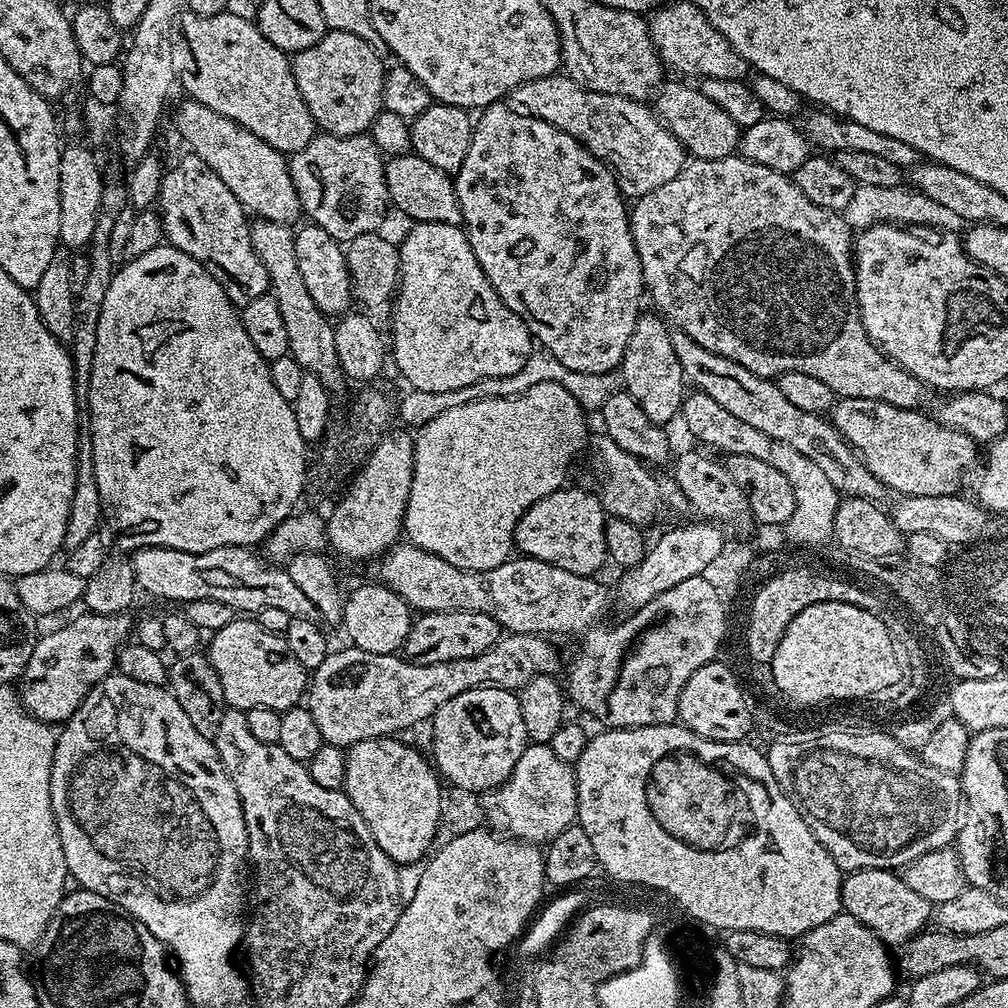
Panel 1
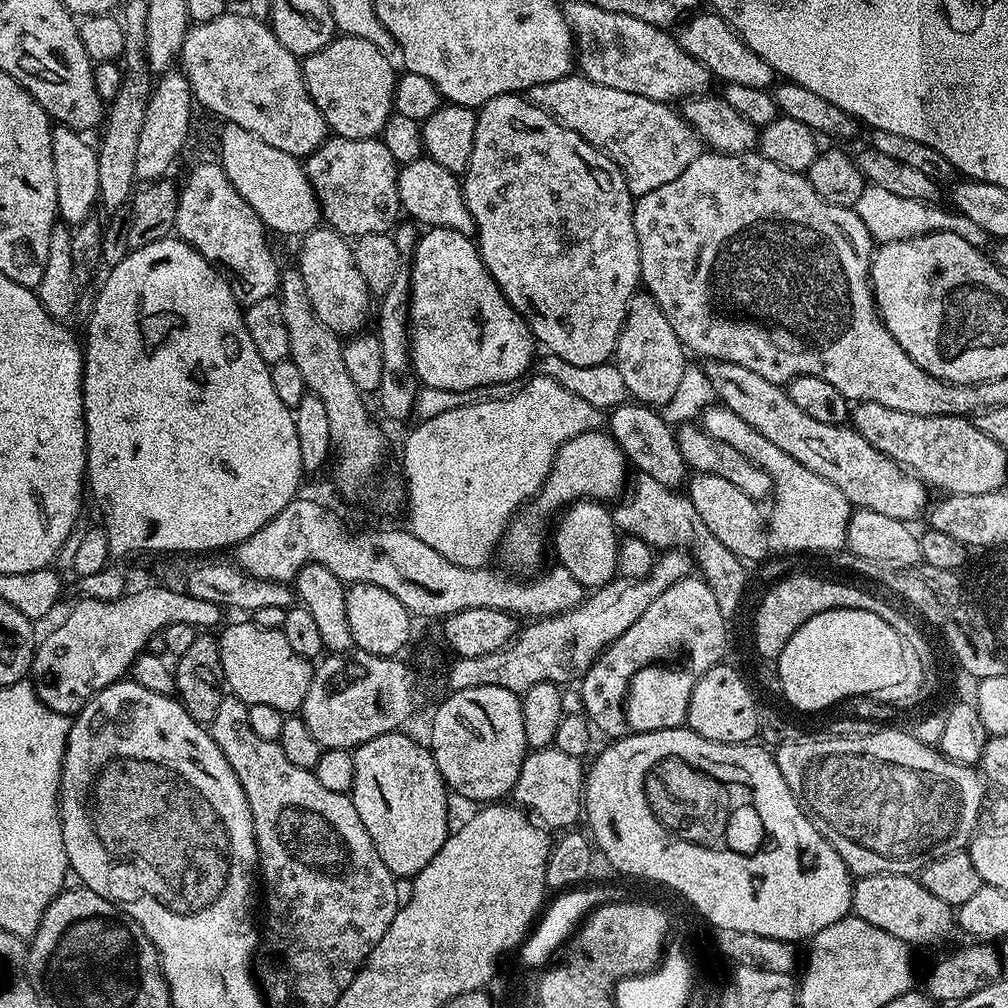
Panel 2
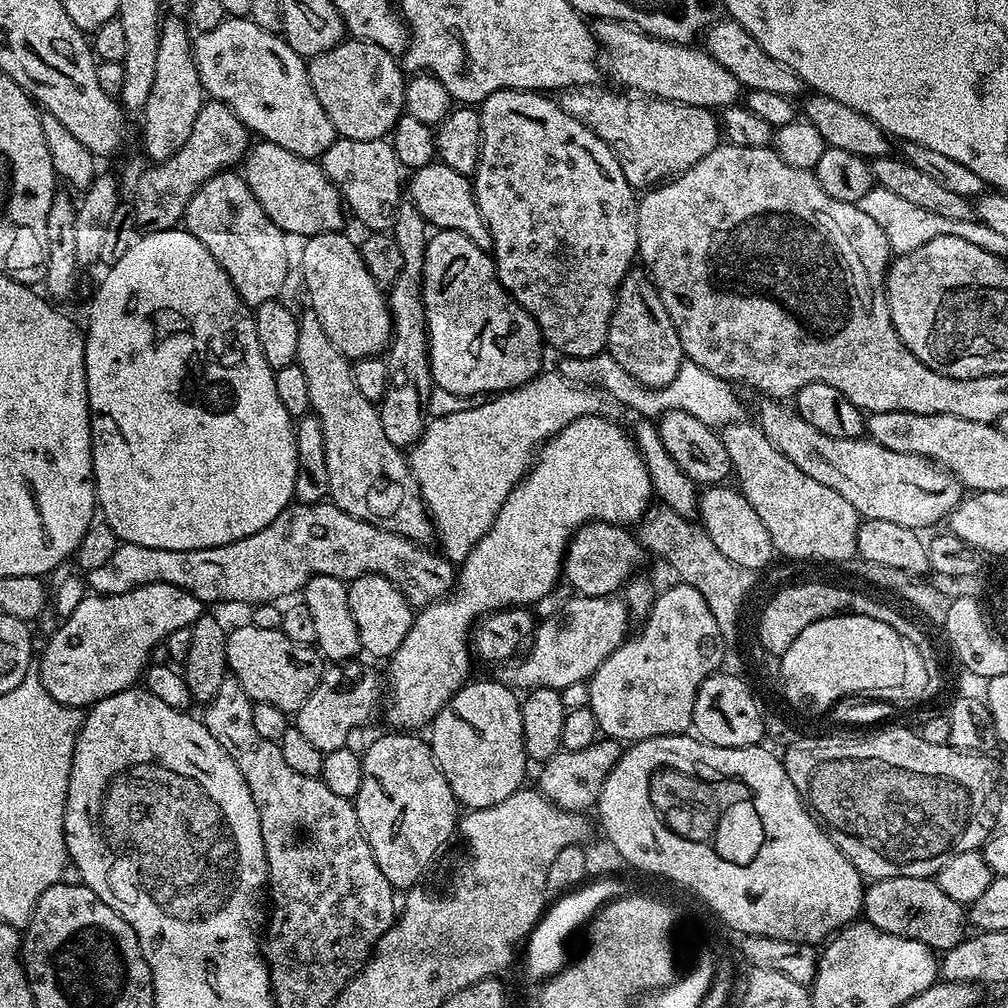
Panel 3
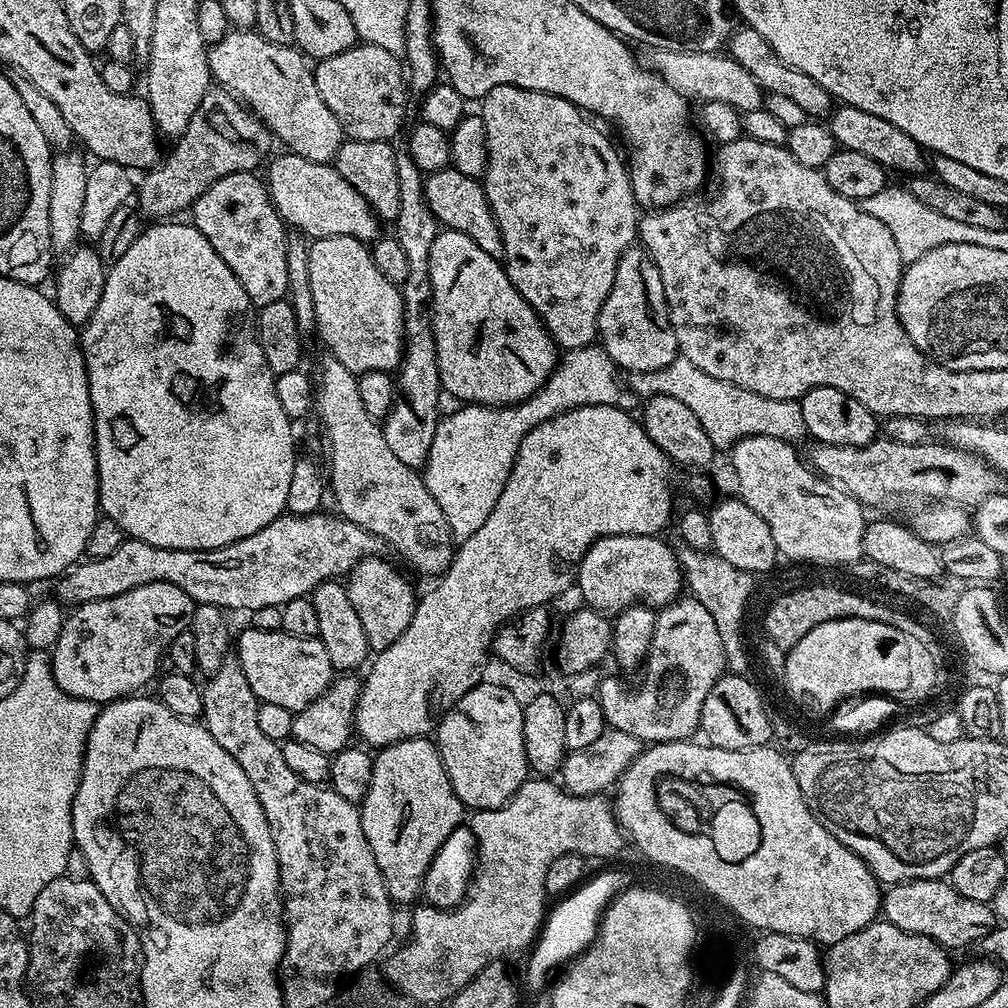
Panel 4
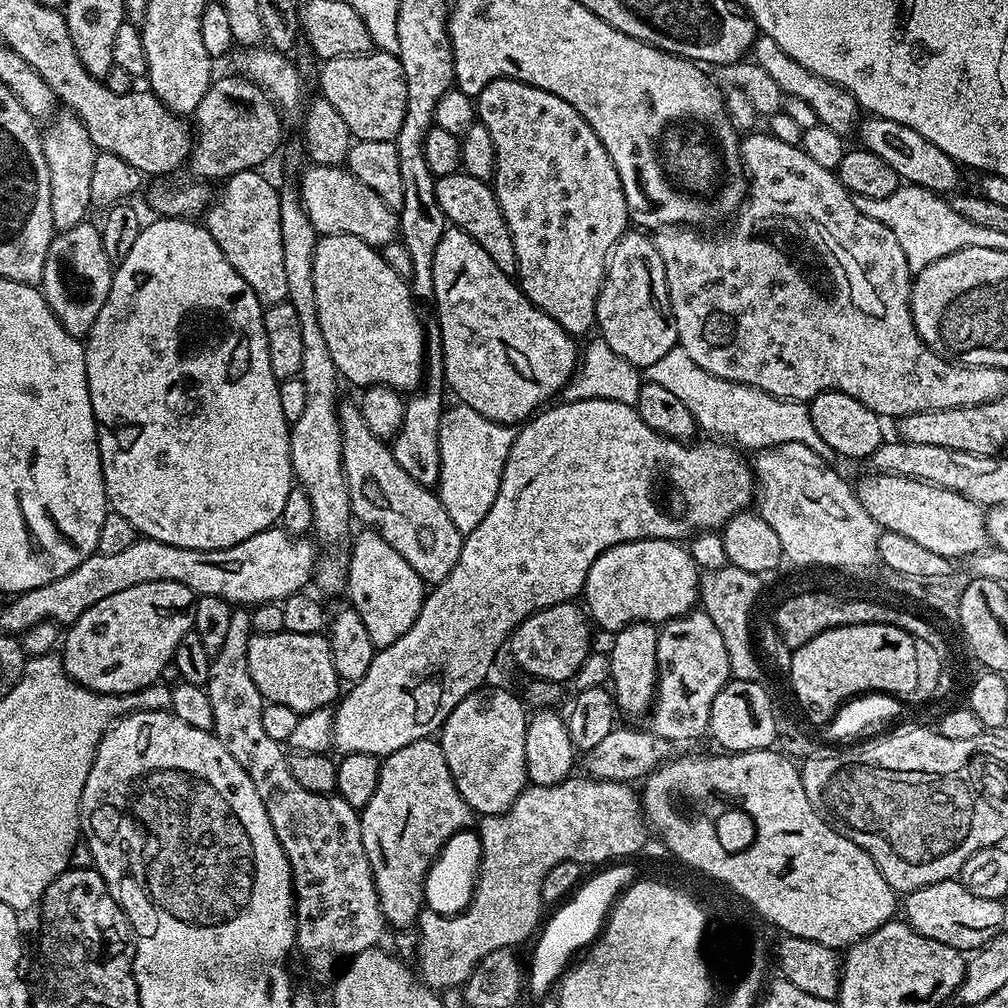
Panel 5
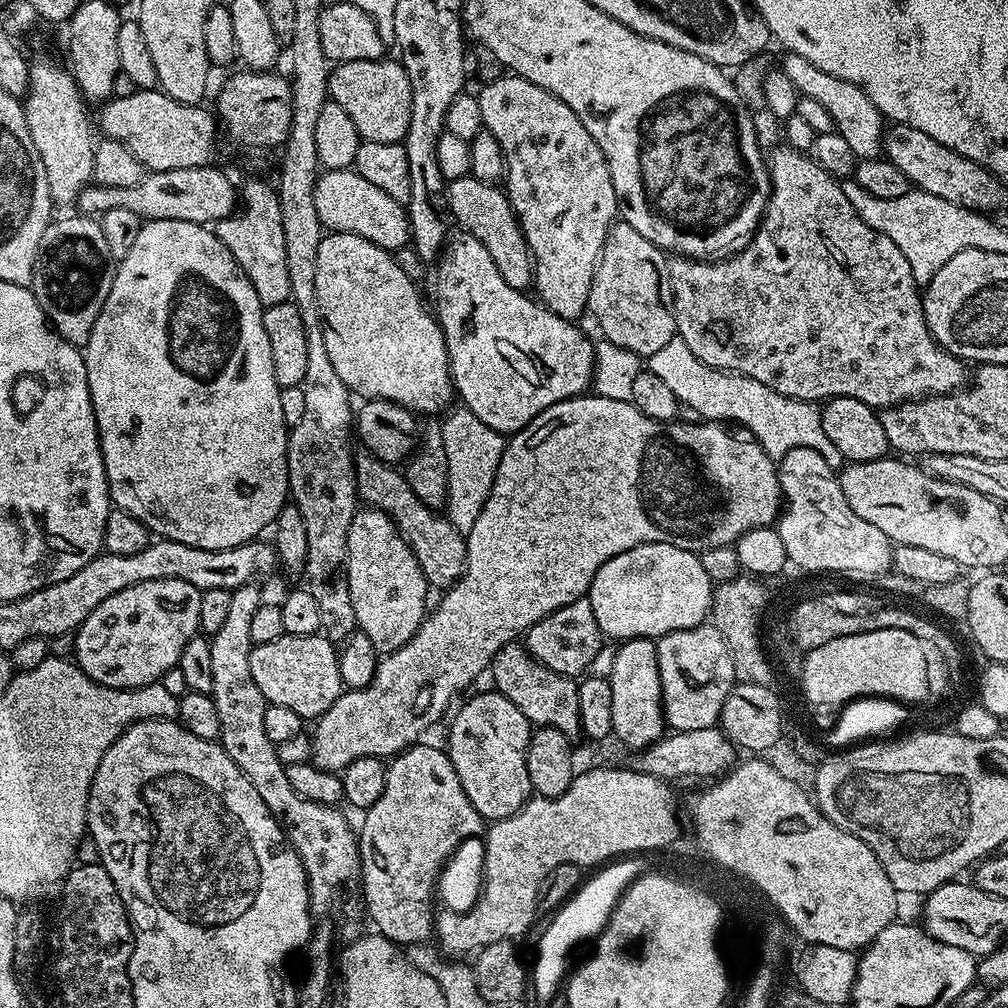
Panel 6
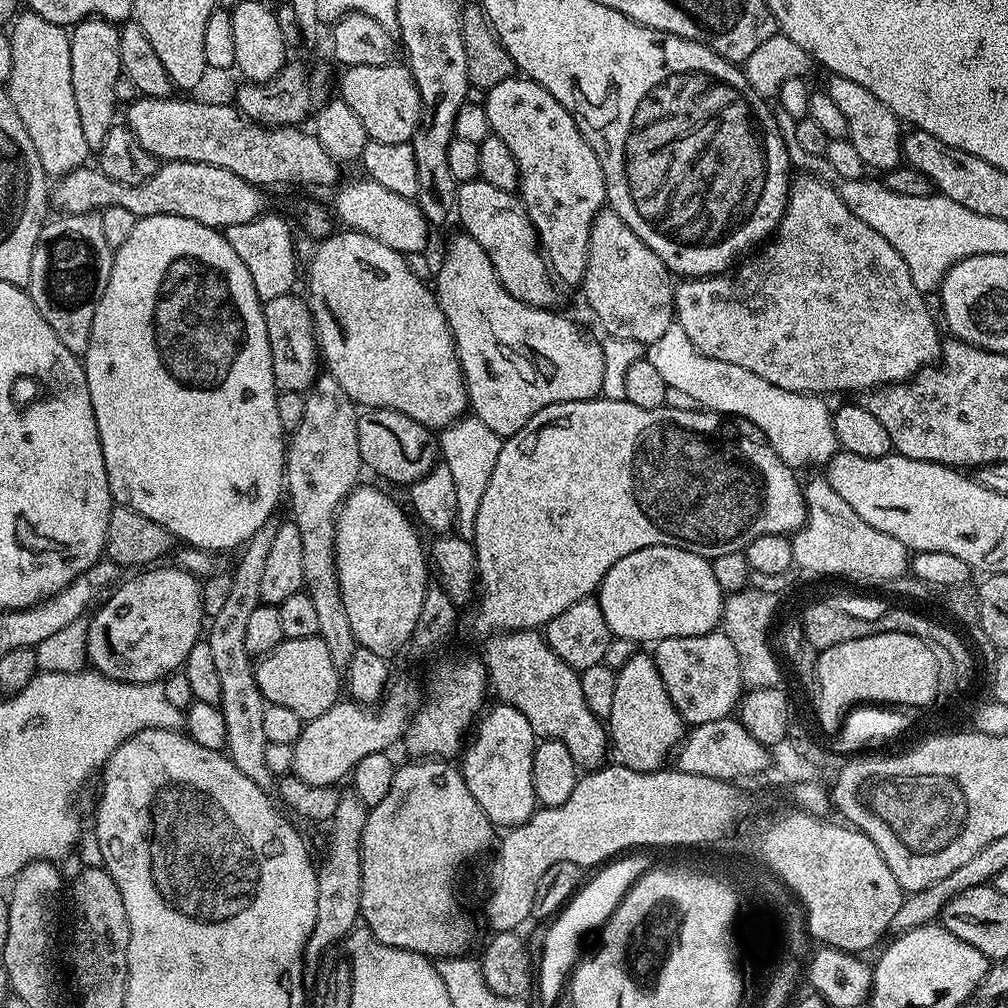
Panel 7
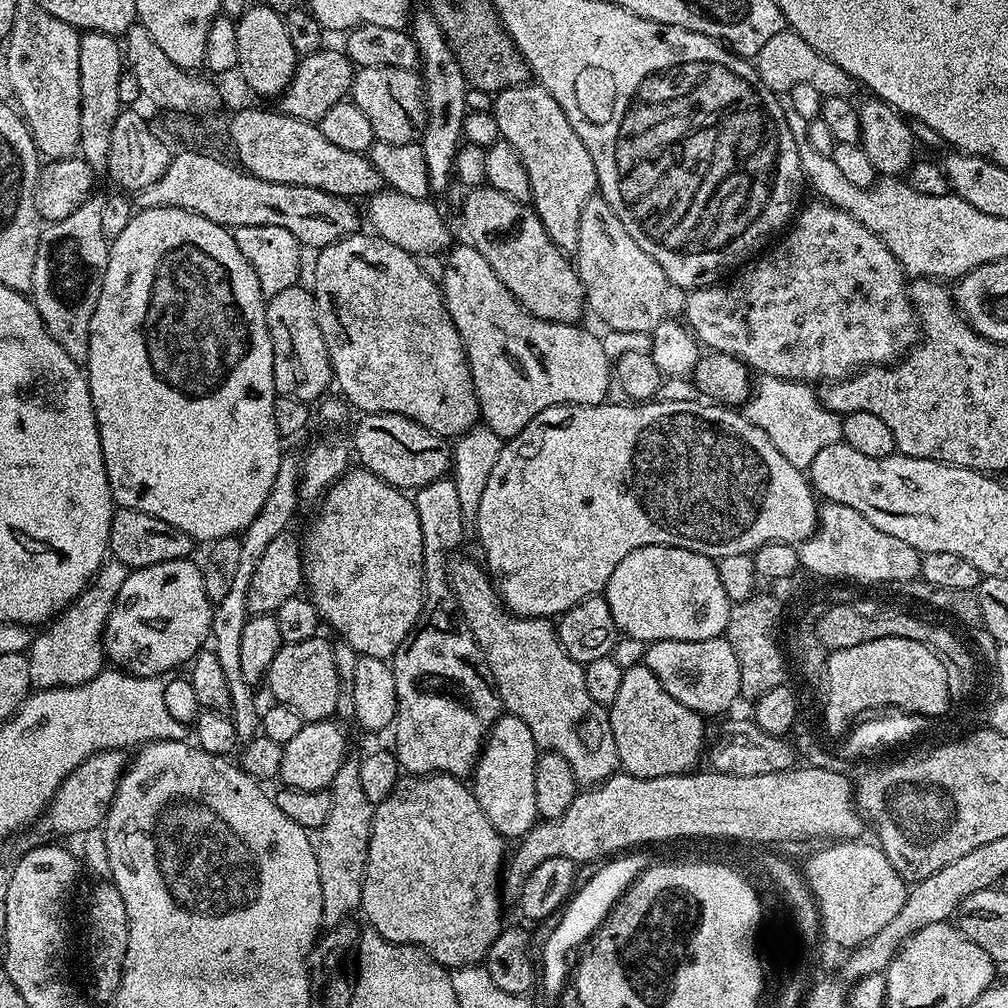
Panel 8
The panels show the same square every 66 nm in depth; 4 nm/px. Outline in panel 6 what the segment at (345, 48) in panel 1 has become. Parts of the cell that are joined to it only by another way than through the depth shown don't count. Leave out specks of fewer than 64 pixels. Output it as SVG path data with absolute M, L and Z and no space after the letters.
M399 59L359 60L336 64L328 74L331 103L350 114L361 141L401 143L410 126L410 78Z

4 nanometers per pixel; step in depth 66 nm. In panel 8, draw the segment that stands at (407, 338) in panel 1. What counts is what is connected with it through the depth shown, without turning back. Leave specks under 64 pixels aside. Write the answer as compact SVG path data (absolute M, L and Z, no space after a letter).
M467 242L449 247L444 262L444 305L464 343L481 421L501 438L511 438L542 410L559 404L603 404L608 400L610 361L599 335L580 328L579 323L559 324L531 316L498 282L490 262Z

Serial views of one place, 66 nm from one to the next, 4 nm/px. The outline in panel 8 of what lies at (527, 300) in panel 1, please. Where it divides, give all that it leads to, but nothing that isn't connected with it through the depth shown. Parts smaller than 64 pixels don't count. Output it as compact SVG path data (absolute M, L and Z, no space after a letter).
M529 82L507 88L495 93L493 100L496 101L490 105L490 111L498 122L500 139L514 146L518 158L522 158L522 166L526 166L526 178L530 178L532 191L531 208L536 211L546 234L550 234L550 238L560 247L561 252L575 253L578 246L578 222L582 218L582 206L586 206L588 199L598 192L594 158L590 158L590 150L586 150L586 146L582 146L582 138L574 134L574 126L570 126L570 118L566 118L562 106L558 106L558 102L554 102L551 94L545 88L541 88L539 83Z

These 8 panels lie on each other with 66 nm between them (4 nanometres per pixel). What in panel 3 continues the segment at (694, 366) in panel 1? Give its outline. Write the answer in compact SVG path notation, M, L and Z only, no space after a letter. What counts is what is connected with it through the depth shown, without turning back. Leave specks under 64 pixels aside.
M764 398L760 402L758 427L764 431L766 438L770 438L772 445L782 450L782 454L786 454L786 458L790 458L790 462L794 462L794 466L802 470L802 474L810 474L814 482L822 482L822 486L830 486L830 490L842 494L842 498L846 498L846 502L854 506L856 515L864 520L895 522L898 526L925 530L924 528L938 523L939 520L941 523L966 495L964 485L954 473L943 468L941 464L934 463L930 458L918 454L898 454L898 450L886 450L886 446L870 438L830 438L830 434L814 430L810 422L802 419L789 405L788 408L784 405L787 403L776 398Z

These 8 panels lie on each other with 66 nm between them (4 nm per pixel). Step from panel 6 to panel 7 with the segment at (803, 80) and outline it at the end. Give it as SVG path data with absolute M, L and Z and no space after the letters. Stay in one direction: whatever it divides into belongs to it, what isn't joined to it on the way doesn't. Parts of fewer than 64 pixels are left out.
M829 75L827 79L827 94L842 110L842 115L848 123L846 139L852 143L854 150L858 150L858 158L862 158L865 169L877 168L877 173L883 174L891 168L901 167L902 121L893 114L890 106L886 106L886 102L878 102L878 98L874 98L874 94L866 90L866 86L850 82L850 78Z

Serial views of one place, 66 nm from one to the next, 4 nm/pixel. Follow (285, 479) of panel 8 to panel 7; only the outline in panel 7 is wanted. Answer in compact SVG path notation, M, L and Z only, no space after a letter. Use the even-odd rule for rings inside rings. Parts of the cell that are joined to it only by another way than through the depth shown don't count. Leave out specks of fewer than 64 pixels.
M269 519L248 539L239 553L240 562L230 572L230 595L222 606L222 611L211 617L206 628L206 639L218 669L218 679L222 686L222 698L219 708L226 724L225 749L229 760L250 778L258 787L271 789L274 777L270 766L266 766L266 746L268 739L262 727L265 699L262 690L258 690L256 669L253 657L246 650L246 626L250 614L262 603L260 587L262 586L262 569L266 567L266 554L270 554L270 546L274 542L277 521ZM244 552L244 553L243 553ZM212 624L212 625L211 625Z

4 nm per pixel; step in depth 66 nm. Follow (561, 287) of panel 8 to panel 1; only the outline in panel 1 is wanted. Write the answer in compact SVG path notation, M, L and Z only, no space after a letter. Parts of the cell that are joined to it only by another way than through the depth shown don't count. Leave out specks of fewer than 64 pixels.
M415 154L391 157L385 163L384 177L391 207L395 211L397 208L402 215L409 216L409 221L421 224L442 222L443 224L459 225L461 223L453 177L447 172L438 170L438 166L430 166L430 162L426 162L426 158Z

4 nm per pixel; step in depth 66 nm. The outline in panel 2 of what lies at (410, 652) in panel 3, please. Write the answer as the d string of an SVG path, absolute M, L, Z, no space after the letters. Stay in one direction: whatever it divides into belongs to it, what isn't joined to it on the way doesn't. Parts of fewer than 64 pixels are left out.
M607 431L583 432L570 438L570 442L566 442L558 450L544 487L508 523L504 539L498 545L498 556L508 564L539 569L540 559L544 556L544 527L547 526L548 519L578 500L615 501L625 491L628 472L630 473L630 468L623 450Z

